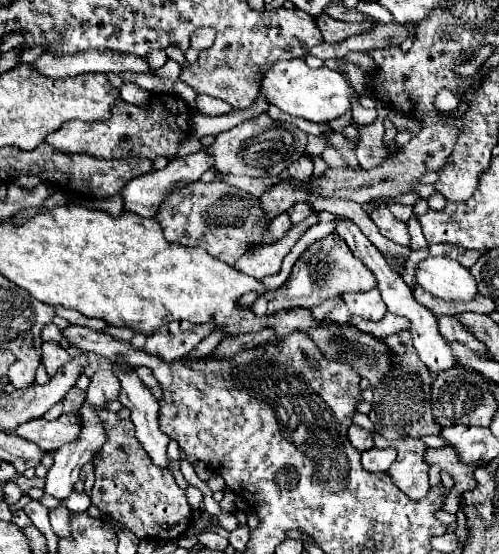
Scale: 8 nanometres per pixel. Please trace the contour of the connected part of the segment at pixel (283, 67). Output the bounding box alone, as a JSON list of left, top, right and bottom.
[259,59,351,123]

